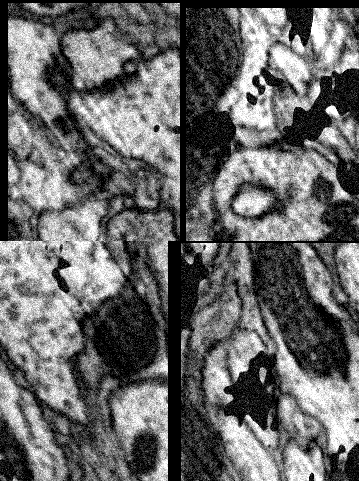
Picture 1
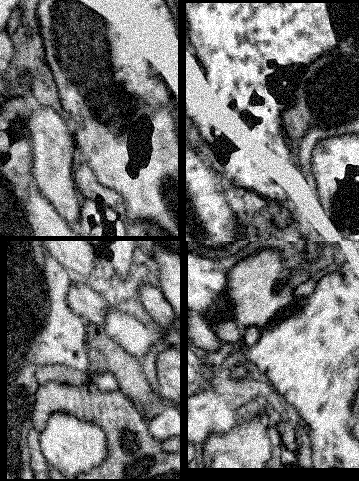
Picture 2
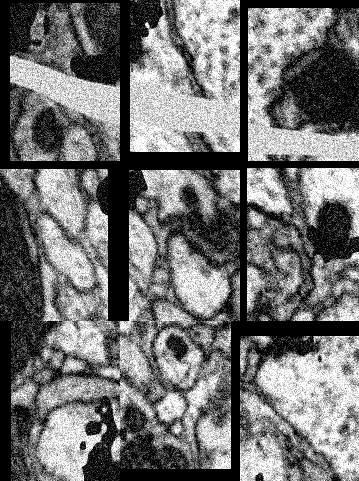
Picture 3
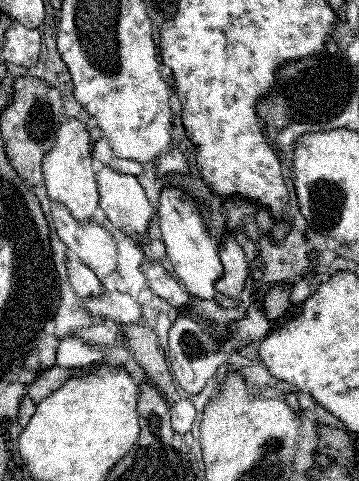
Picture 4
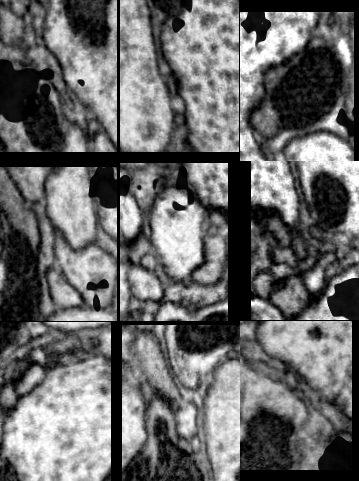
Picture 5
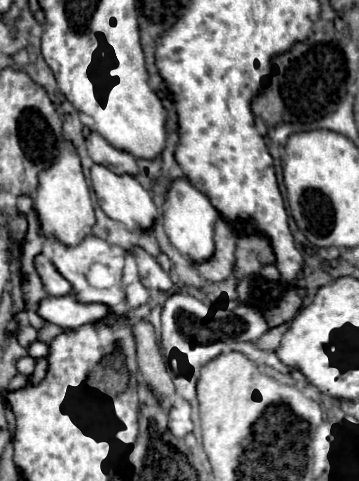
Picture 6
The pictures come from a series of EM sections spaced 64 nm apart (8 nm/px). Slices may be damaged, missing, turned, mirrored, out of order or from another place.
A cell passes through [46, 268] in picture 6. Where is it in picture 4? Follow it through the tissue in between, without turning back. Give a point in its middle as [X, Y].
[85, 282]

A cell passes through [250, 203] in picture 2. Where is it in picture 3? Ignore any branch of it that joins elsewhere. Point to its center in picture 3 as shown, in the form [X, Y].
[257, 218]

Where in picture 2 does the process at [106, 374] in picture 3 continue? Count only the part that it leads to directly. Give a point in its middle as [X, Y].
[107, 382]

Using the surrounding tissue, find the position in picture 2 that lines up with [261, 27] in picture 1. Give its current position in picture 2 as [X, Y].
[66, 270]

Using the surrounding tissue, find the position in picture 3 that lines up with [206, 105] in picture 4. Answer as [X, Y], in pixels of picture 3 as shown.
[223, 89]

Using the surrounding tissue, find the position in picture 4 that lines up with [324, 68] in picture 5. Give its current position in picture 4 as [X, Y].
[340, 69]

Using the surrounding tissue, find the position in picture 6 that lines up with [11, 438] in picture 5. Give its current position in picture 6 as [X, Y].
[27, 435]

